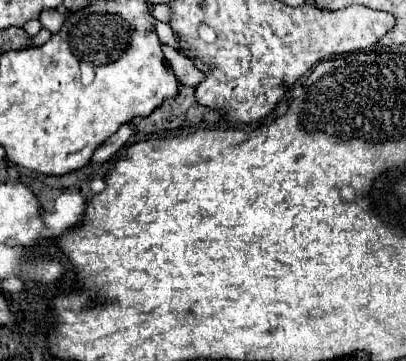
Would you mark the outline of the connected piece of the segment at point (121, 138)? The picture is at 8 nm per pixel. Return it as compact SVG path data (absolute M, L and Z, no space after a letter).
M123 124L123 126L119 128L119 132L115 132L111 138L107 138L107 140L97 148L97 152L93 154L93 162L111 160L111 158L115 156L115 152L119 152L119 150L127 144L129 136L135 136L135 126L133 126L133 124Z

